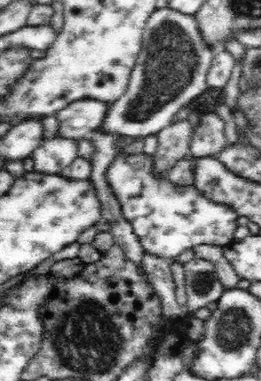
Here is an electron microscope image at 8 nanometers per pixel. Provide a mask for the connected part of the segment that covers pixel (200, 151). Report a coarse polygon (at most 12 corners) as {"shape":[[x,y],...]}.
{"shape":[[219,114],[200,115],[192,157],[217,156],[227,146]]}

